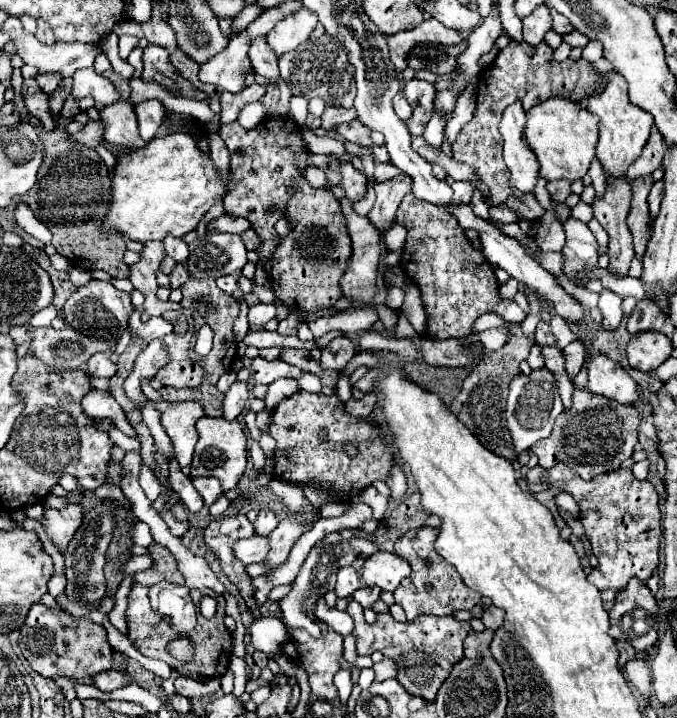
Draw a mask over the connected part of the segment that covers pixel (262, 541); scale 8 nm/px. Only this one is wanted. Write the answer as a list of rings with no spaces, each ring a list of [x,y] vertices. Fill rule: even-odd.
[[[253,535],[253,537],[247,537],[247,539],[237,539],[233,543],[233,551],[235,551],[235,557],[243,563],[243,565],[249,565],[249,563],[261,563],[269,551],[267,547],[267,537],[259,537],[259,535]]]

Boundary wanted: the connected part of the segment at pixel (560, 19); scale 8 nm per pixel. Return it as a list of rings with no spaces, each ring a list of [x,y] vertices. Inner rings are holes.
[[[551,11],[551,17],[553,17],[553,31],[555,33],[565,35],[565,33],[571,33],[573,31],[573,25],[563,15],[559,15],[557,11]]]

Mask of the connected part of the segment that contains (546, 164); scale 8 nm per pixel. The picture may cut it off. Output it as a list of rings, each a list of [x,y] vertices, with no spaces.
[[[557,97],[547,99],[527,111],[525,139],[539,161],[541,175],[547,181],[575,181],[587,173],[589,163],[595,157],[595,145],[599,139],[599,119],[579,103]]]

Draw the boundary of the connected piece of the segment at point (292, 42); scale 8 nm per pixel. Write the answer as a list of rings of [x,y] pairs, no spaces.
[[[303,7],[271,29],[271,33],[267,35],[267,45],[275,51],[277,57],[281,57],[287,51],[293,51],[301,43],[309,41],[315,27],[317,27],[317,15]]]

